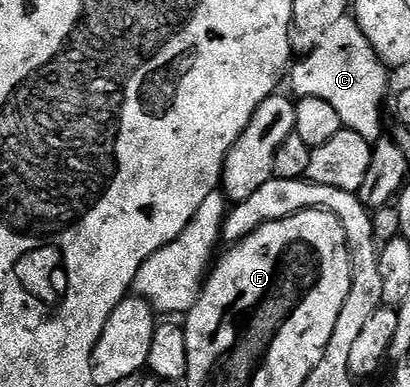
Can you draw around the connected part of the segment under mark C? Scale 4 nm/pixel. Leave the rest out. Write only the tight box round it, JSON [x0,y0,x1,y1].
[289,17,388,144]

